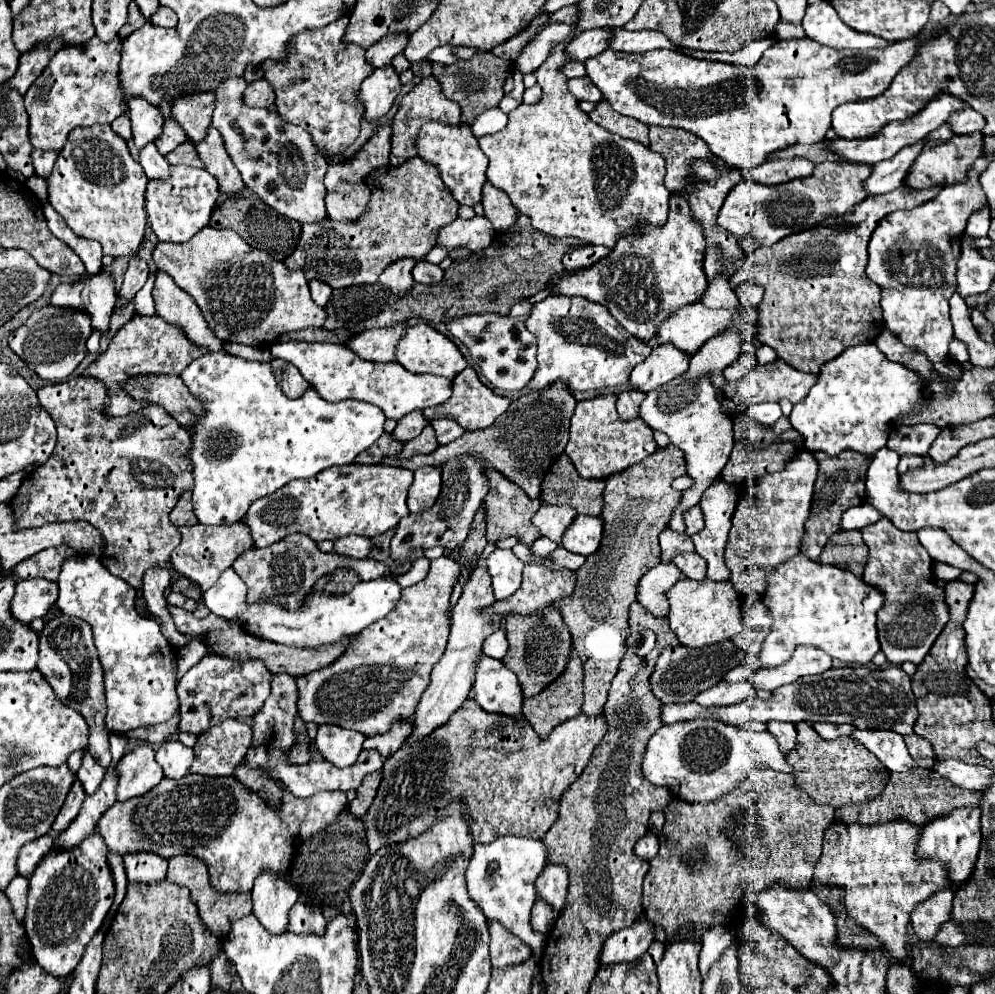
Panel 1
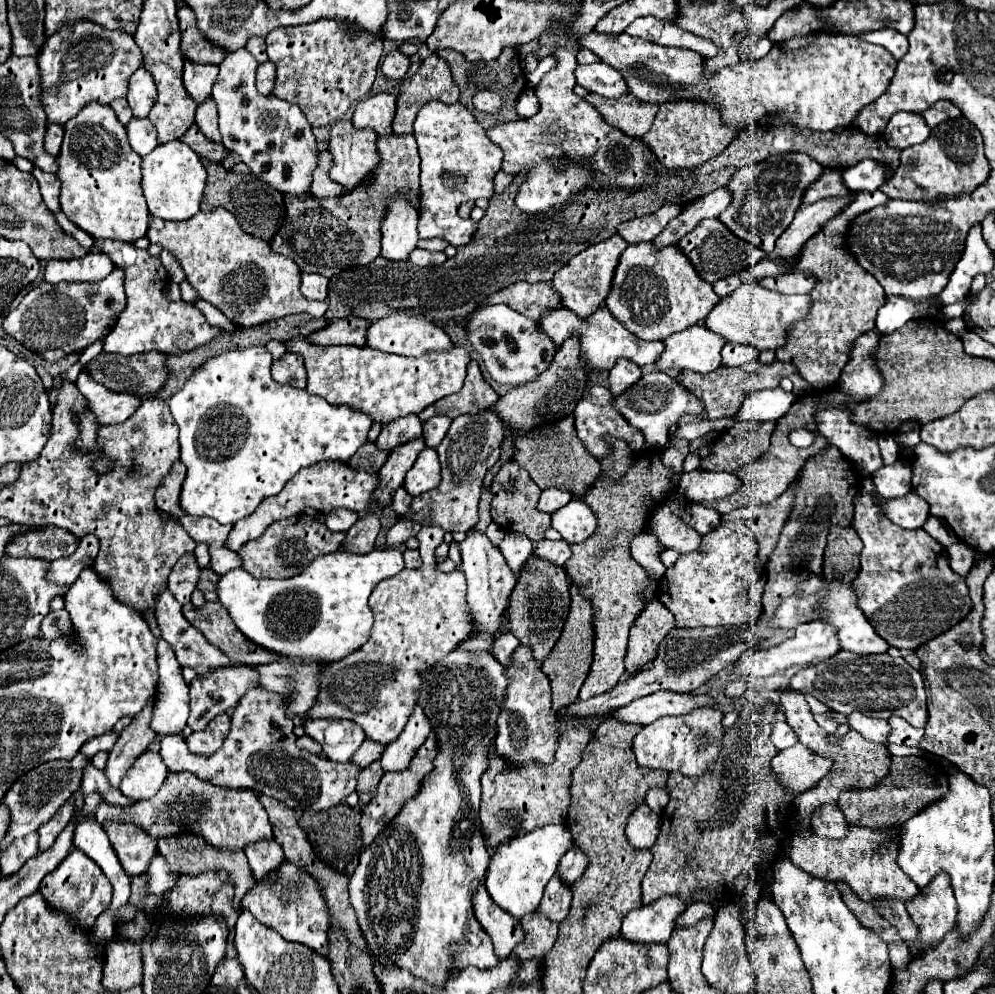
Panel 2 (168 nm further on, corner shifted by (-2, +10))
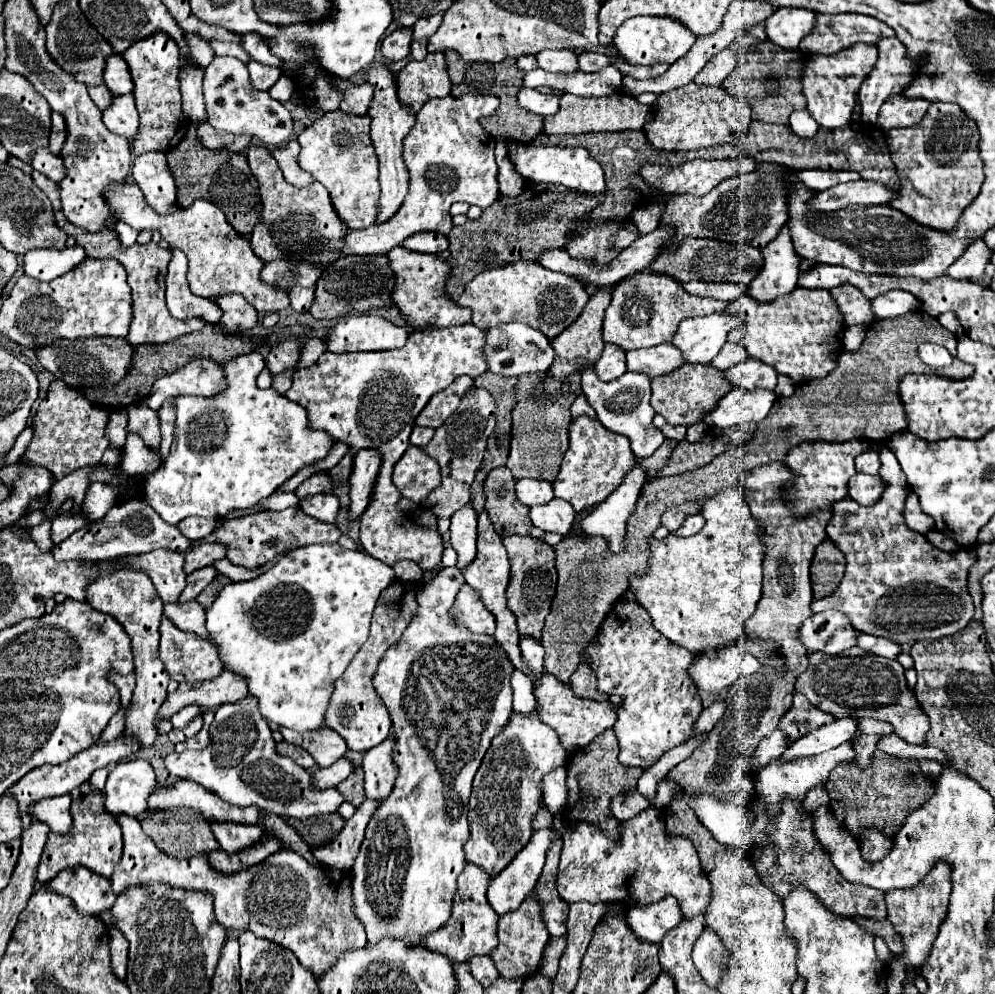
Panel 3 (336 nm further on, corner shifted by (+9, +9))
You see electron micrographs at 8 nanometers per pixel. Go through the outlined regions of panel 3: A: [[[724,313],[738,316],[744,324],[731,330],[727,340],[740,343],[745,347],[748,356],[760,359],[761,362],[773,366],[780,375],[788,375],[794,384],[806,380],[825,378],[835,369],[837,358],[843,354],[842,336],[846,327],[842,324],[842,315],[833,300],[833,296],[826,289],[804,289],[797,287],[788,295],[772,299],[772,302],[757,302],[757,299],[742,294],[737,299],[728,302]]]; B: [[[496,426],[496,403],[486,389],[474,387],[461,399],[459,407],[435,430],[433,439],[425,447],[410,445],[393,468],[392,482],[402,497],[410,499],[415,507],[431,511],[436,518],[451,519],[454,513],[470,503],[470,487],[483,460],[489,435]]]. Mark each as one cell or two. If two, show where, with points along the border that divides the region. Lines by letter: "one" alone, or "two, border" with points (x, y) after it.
A: one
B: two, border (422, 448), (430, 457), (436, 460), (441, 479), (440, 483), (426, 496), (419, 507)

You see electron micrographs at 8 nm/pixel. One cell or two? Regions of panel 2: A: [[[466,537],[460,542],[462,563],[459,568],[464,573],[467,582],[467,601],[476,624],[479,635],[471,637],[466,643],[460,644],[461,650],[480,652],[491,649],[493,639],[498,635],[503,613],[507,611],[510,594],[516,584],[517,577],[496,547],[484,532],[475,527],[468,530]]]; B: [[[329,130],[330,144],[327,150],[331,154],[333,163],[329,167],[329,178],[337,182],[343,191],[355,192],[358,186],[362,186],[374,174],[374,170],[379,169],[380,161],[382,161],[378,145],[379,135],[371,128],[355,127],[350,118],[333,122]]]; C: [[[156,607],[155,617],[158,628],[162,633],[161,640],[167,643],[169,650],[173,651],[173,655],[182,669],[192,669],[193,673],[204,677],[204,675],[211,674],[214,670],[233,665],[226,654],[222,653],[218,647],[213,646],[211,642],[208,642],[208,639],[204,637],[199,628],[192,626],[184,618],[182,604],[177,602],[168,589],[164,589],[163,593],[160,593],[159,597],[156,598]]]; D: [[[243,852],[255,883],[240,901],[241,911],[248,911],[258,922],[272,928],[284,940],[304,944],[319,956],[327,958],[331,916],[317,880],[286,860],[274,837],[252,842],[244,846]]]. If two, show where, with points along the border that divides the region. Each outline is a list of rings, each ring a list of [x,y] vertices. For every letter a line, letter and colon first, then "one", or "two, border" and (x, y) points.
A: one
B: one
C: one
D: two, border (284, 858), (282, 863), (270, 873), (267, 873), (260, 879), (255, 879)

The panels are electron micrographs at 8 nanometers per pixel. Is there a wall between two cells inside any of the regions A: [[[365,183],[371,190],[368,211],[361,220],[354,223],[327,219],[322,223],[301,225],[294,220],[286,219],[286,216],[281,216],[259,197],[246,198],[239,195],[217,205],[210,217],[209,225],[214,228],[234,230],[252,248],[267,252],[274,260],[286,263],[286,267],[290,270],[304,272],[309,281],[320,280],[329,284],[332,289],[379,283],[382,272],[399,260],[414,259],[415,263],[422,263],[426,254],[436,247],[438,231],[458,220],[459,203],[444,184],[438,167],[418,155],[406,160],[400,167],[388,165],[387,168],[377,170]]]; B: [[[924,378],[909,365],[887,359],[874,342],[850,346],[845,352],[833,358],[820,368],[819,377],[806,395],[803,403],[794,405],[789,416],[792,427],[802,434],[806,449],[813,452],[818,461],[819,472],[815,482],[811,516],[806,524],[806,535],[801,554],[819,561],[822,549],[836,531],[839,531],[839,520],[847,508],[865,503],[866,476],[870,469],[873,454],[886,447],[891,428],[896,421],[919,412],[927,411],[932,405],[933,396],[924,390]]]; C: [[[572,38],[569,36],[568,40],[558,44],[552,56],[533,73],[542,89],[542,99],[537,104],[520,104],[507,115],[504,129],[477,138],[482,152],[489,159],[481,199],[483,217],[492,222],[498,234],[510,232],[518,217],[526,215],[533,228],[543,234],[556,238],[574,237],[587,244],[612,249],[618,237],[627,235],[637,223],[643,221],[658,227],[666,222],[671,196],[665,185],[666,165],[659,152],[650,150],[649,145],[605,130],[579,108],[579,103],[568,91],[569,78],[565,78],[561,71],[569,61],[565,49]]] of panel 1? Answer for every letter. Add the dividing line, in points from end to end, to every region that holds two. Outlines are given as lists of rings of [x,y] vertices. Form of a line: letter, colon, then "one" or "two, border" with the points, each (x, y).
A: two, border (301, 225), (296, 248), (284, 262)
B: two, border (813, 452), (821, 450), (835, 455), (848, 448), (872, 455)
C: two, border (487, 181), (501, 189), (521, 214)

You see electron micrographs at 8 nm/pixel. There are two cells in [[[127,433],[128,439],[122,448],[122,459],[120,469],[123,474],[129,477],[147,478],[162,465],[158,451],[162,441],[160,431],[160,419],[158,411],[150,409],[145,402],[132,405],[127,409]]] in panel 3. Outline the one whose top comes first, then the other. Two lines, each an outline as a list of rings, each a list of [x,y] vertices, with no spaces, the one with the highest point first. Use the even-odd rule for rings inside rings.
[[[145,402],[132,405],[127,409],[127,433],[140,436],[146,447],[158,452],[162,441],[158,411],[150,409]]]
[[[128,434],[128,439],[122,448],[120,469],[129,477],[147,478],[162,465],[158,452],[146,447],[140,436]]]

